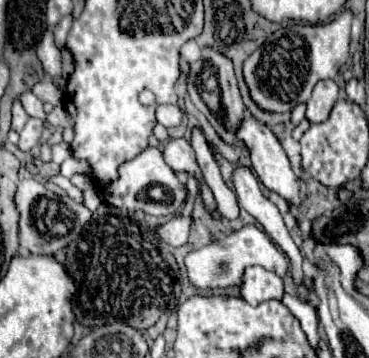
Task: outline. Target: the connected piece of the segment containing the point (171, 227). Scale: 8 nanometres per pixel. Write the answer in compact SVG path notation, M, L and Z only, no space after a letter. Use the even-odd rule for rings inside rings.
M176 217L176 219L170 219L166 225L162 225L158 229L158 239L172 245L172 247L182 247L186 245L188 241L188 231L190 231L190 223L192 219L190 217Z

